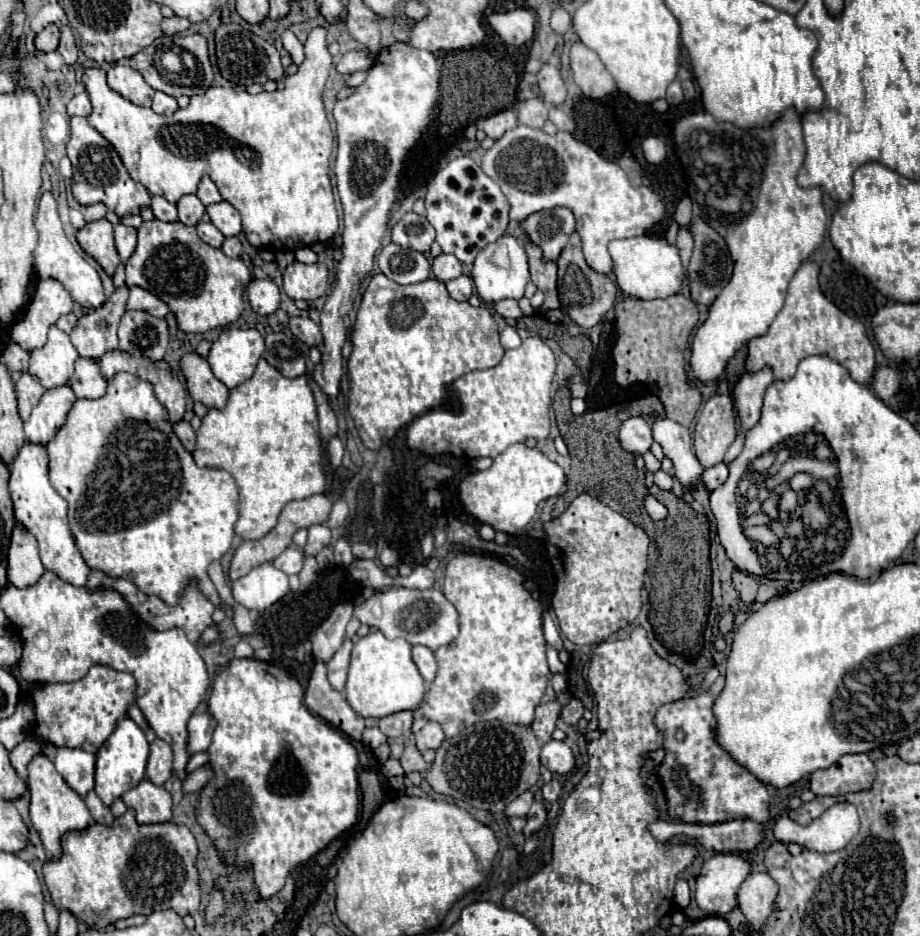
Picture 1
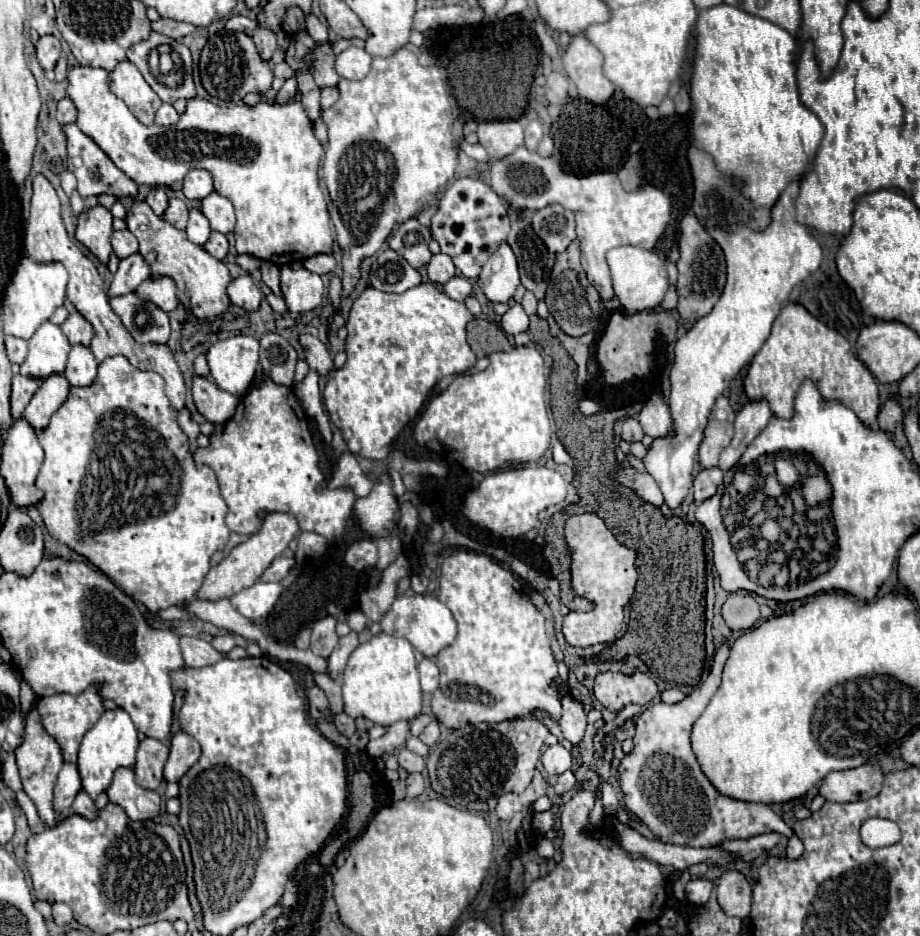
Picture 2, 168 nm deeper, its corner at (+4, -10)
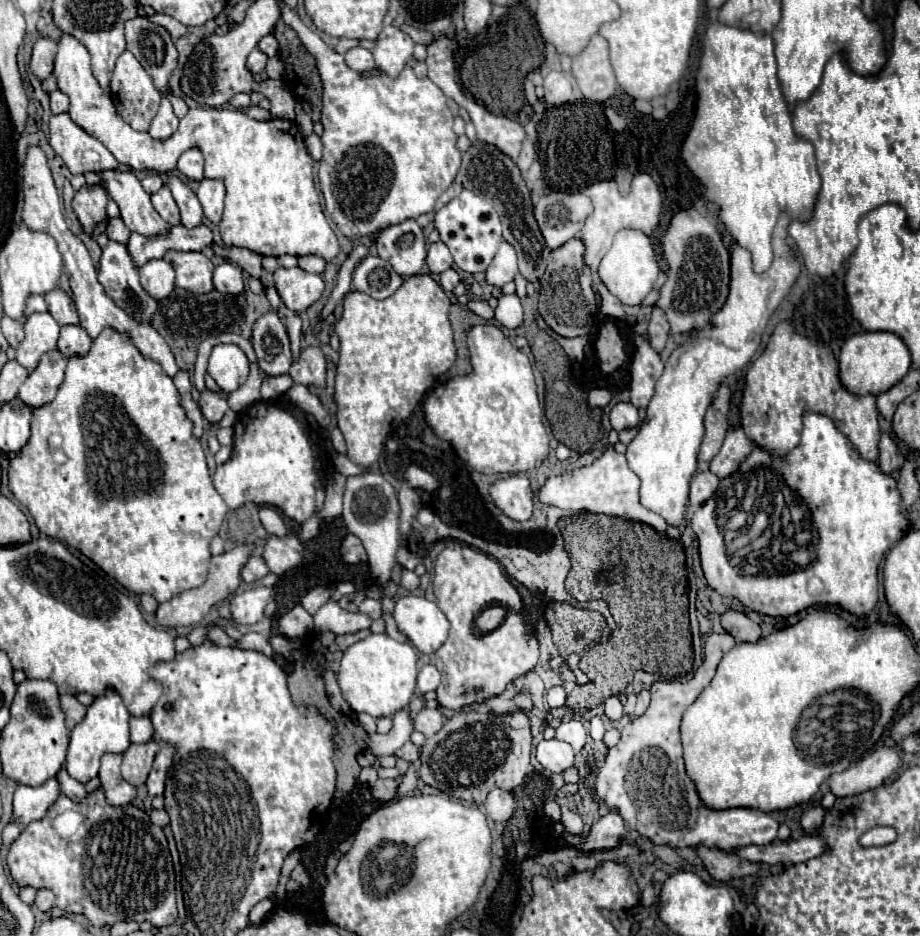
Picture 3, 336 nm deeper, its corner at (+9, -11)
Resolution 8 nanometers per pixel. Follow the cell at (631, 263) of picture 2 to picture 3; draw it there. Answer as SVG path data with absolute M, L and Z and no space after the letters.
M620 230L614 236L614 244L612 248L606 252L606 256L600 262L598 274L602 278L602 282L608 286L608 290L626 306L640 306L644 302L644 298L648 296L648 292L652 290L660 268L658 268L658 260L654 256L654 248L650 244L650 238L644 236L638 230Z

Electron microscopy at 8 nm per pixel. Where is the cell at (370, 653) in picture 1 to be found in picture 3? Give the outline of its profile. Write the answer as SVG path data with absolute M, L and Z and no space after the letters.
M370 634L344 652L338 670L338 684L352 712L366 712L372 718L380 718L394 716L400 708L410 704L416 692L416 674L416 650L410 642L398 642L388 634Z

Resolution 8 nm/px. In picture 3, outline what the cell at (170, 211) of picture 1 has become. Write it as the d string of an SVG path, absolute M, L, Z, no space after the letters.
M156 172L142 178L142 188L144 188L148 194L158 192L162 186L164 186L164 184L162 184L162 178L160 178L160 174L156 174Z

